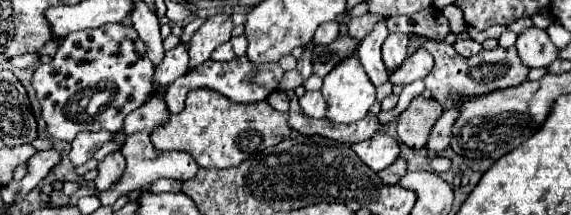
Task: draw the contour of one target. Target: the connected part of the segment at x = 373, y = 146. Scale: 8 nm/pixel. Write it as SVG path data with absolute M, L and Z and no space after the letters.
M377 131L373 137L353 143L351 149L361 157L365 165L369 165L373 171L383 171L399 157L399 143L397 139L389 137L383 131Z

